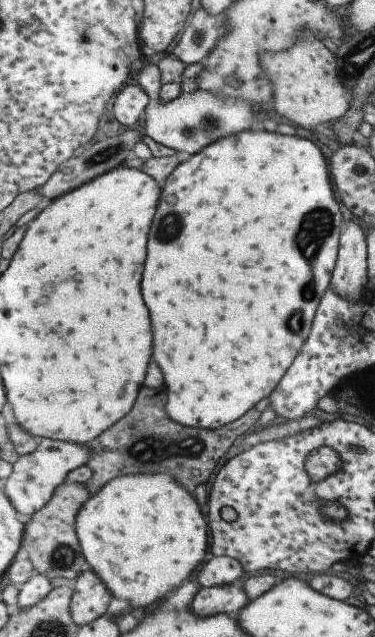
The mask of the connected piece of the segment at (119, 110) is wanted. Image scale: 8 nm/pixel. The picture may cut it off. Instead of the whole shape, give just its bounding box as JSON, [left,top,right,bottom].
[113,84,150,126]

